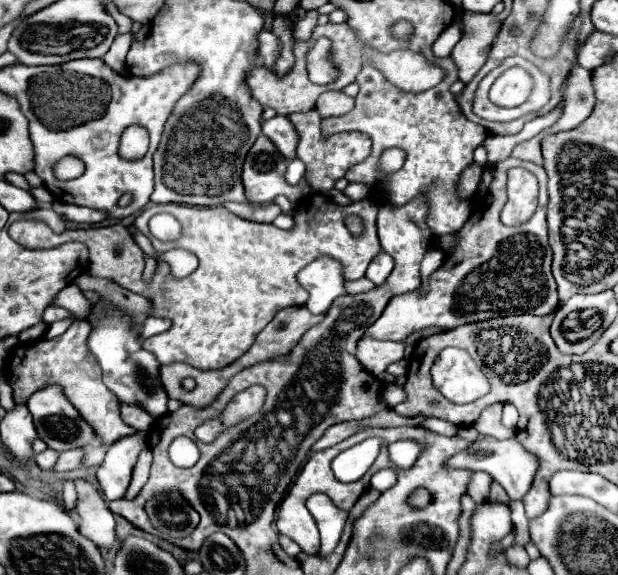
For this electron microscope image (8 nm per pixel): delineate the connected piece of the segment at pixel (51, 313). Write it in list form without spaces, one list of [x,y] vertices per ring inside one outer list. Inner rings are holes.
[[[48,307],[44,311],[44,323],[50,325],[54,321],[60,321],[60,319],[76,319],[74,313],[70,313],[68,309],[60,309],[60,307]]]

